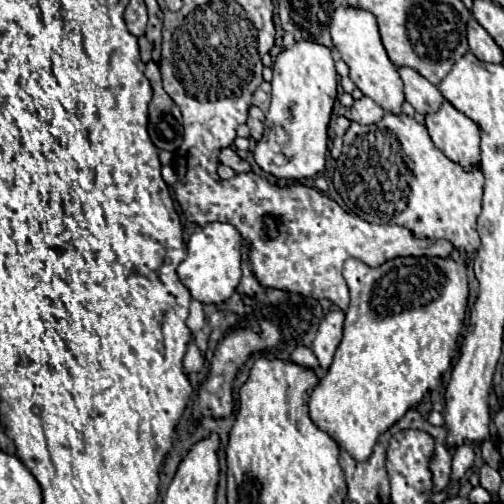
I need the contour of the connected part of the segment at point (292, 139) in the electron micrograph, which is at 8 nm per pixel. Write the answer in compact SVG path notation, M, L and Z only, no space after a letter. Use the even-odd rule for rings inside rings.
M296 41L278 53L272 71L272 105L266 113L266 131L254 149L254 159L278 179L302 181L318 175L326 163L328 123L338 85L332 51L314 41ZM276 157L282 157L284 165L274 165Z

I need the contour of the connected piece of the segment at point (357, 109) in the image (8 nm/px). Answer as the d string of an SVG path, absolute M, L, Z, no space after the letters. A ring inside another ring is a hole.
M362 97L358 101L354 101L354 105L350 107L350 119L360 123L360 125L372 125L378 123L384 115L384 109L380 105L376 105L370 97Z

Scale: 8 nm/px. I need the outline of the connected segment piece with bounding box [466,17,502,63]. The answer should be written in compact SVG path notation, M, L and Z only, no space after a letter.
M472 17L468 21L468 45L470 51L486 63L502 63L502 49L494 43L494 39L484 31L484 27Z

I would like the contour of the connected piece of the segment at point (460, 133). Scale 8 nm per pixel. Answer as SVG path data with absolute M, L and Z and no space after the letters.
M448 101L434 115L426 115L426 127L434 145L454 163L472 171L480 165L480 129Z

